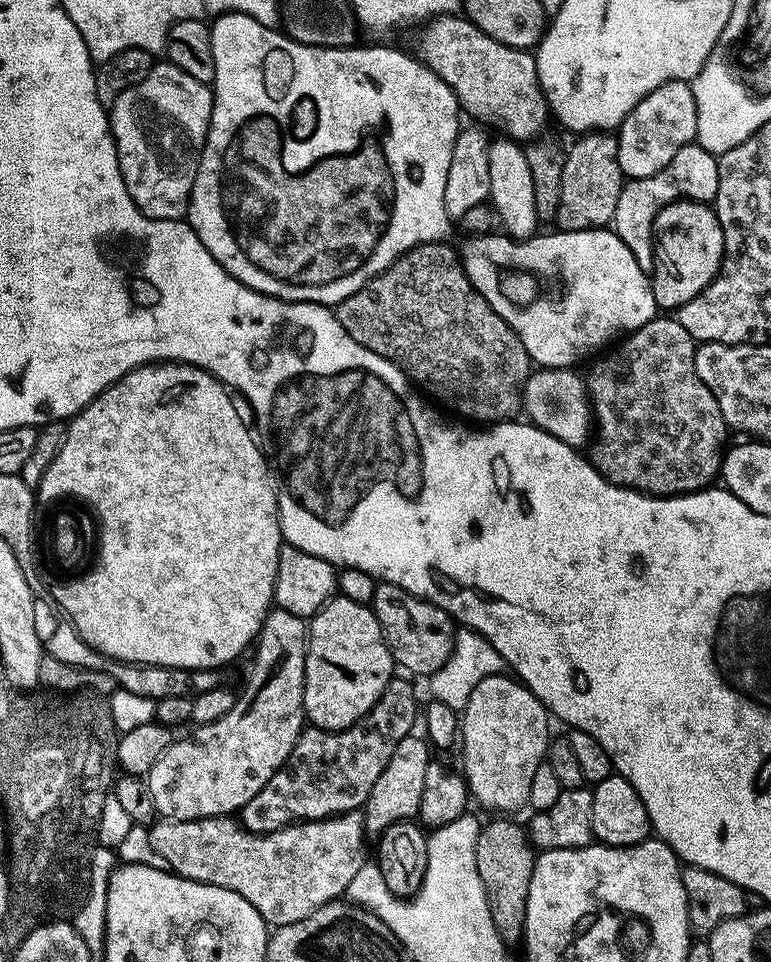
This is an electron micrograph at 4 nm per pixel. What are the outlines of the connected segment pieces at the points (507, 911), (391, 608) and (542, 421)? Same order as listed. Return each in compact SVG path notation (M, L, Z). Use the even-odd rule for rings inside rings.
M492 818L489 824L485 823L478 834L476 843L476 861L478 874L482 878L482 886L486 890L486 898L490 906L490 914L494 918L494 926L503 938L505 945L519 945L524 939L524 923L526 922L526 898L530 894L530 878L534 874L537 853L530 839L529 833L520 824L515 824L512 818Z
M377 583L376 593L372 596L370 607L378 618L380 629L393 661L408 672L417 672L428 678L450 658L454 650L457 625L446 610L442 610L431 600L402 590L397 584Z
M540 366L529 375L524 384L523 411L536 427L554 438L573 446L587 445L594 432L592 402L588 398L588 386L583 375L567 372L564 366Z

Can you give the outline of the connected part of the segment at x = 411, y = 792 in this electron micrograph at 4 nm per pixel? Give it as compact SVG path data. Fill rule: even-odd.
M413 734L398 742L394 754L390 754L390 762L386 762L386 770L382 770L378 782L374 782L374 790L370 790L368 800L362 809L365 833L379 834L400 820L419 817L422 789L426 787L426 770L434 762L433 749L427 739L419 735Z

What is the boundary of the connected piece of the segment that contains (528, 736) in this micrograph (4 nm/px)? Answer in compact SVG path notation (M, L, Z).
M508 674L492 675L484 677L470 694L469 700L462 709L462 748L464 744L464 768L462 767L462 775L468 782L468 790L473 801L476 800L484 808L493 808L496 814L516 814L520 807L525 807L530 798L530 782L534 782L534 773L537 772L538 766L545 763L548 754L548 745L550 743L550 735L548 736L548 720L550 721L550 713L544 704L529 690L528 685L520 683L519 679L513 678Z

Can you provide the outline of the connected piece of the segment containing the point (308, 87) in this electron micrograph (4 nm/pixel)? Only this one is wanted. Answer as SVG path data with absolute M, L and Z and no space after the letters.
M227 12L224 15L217 15L210 24L212 30L212 45L214 46L214 66L216 67L216 79L214 81L214 95L212 97L212 117L208 123L208 137L204 143L204 149L200 155L200 165L198 174L194 178L192 193L188 199L188 215L186 222L196 231L202 246L224 269L238 282L242 282L247 288L252 288L264 296L273 296L279 300L299 300L301 304L315 304L317 306L335 306L350 298L358 288L370 281L378 272L384 272L393 262L398 259L403 252L415 248L417 244L434 244L445 239L448 232L450 217L444 205L444 191L446 190L446 174L450 170L450 158L454 150L456 135L462 131L462 111L456 103L455 94L452 93L450 86L442 82L435 73L431 72L425 64L414 62L413 57L408 57L406 53L399 52L396 48L319 48L310 44L299 44L296 40L285 36L283 31L275 27L267 28L266 25L258 22L252 16L240 12Z

